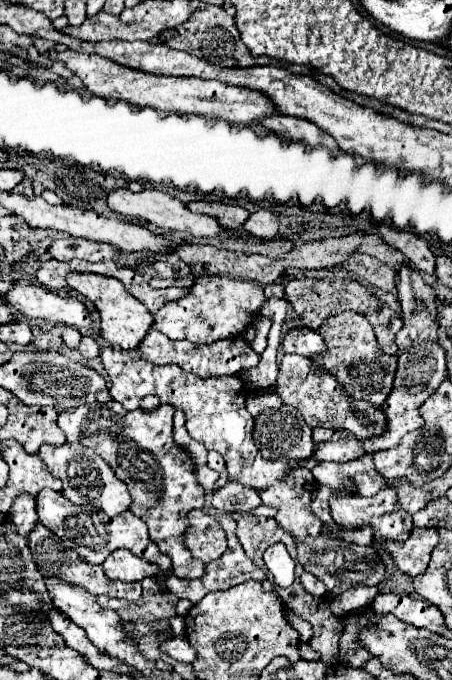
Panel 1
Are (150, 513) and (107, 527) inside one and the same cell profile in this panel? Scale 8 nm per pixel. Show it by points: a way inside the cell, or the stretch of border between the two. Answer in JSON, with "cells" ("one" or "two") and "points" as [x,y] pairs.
{"cells":"two","points":[[130,509],[147,524],[150,538],[158,544],[160,552],[169,556],[169,559],[172,561],[171,569]]}

